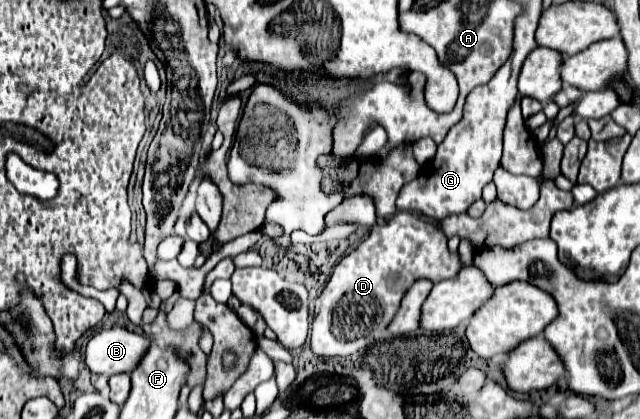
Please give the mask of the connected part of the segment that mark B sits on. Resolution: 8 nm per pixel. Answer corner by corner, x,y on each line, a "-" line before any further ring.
114,326
94,334
86,346
84,362
94,374
114,376
120,372
132,372
134,366
142,360
142,354
150,348
150,338

